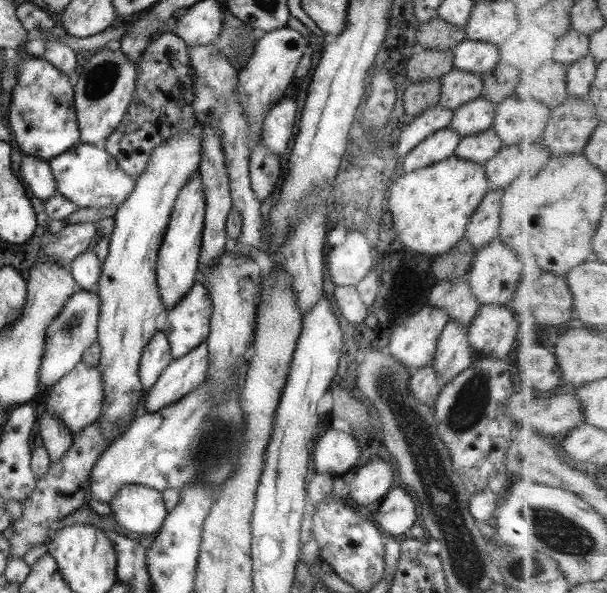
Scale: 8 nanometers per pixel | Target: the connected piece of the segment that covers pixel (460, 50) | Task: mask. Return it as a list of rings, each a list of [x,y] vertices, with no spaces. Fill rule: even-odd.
[[[464,40],[451,49],[453,68],[480,75],[501,59],[502,52],[502,48],[486,42]]]

